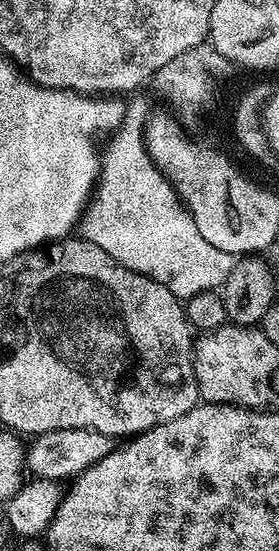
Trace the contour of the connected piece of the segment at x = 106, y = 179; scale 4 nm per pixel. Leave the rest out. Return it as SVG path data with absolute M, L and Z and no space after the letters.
M142 99L129 101L125 106L124 121L109 138L110 145L107 149L105 146L102 174L80 221L81 238L100 245L100 249L104 249L104 253L108 253L108 257L112 257L120 265L144 277L152 277L152 281L164 285L164 289L183 301L196 297L196 293L218 291L228 273L232 273L235 256L204 241L178 191L165 172L154 163L154 158L146 148L146 125L150 121L152 108Z

